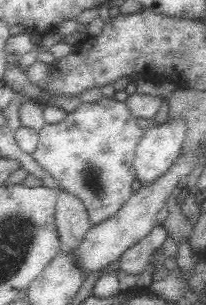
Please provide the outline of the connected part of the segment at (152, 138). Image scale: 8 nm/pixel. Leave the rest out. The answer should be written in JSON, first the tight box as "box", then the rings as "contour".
{"box":[133,121,186,186],"contour":[[[182,121],[150,125],[137,146],[133,167],[142,186],[154,184],[176,163],[186,128]]]}

